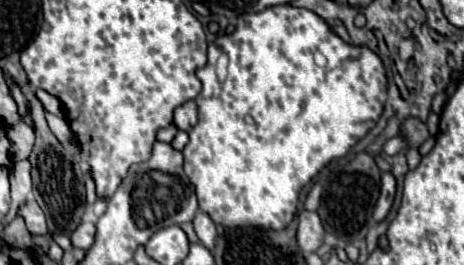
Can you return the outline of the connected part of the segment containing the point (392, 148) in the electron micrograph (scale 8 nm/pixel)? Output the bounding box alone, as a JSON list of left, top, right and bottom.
[383,136,406,156]

